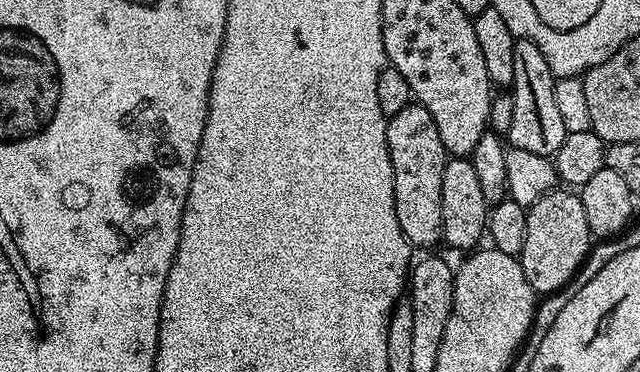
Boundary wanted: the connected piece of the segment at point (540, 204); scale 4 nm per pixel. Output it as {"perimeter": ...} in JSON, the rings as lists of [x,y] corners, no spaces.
{"perimeter":[[[552,191],[538,197],[527,210],[525,227],[525,247],[521,254],[521,264],[525,279],[535,289],[536,294],[556,293],[579,272],[579,266],[587,258],[593,244],[593,234],[585,219],[585,207],[574,192]]]}

